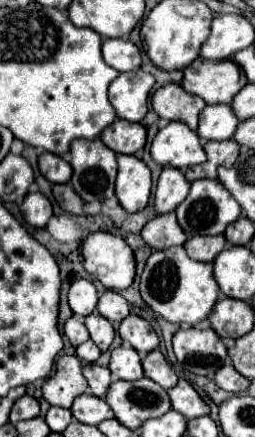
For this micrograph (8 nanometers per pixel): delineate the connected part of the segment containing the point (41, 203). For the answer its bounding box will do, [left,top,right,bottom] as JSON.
[21,192,53,228]

